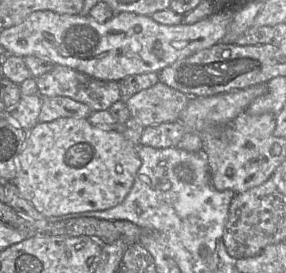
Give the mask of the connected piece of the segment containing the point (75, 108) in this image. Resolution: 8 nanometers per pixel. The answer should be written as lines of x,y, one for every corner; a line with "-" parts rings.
42,96
42,107
38,117
39,123
51,122
59,118
88,118
92,109
69,97

